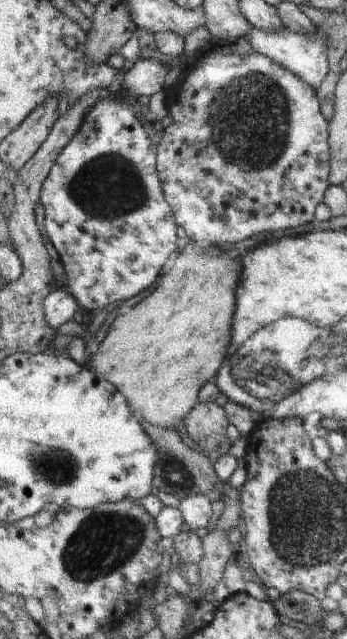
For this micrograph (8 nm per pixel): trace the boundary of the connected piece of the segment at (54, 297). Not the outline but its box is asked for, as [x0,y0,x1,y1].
[43,285,80,330]

